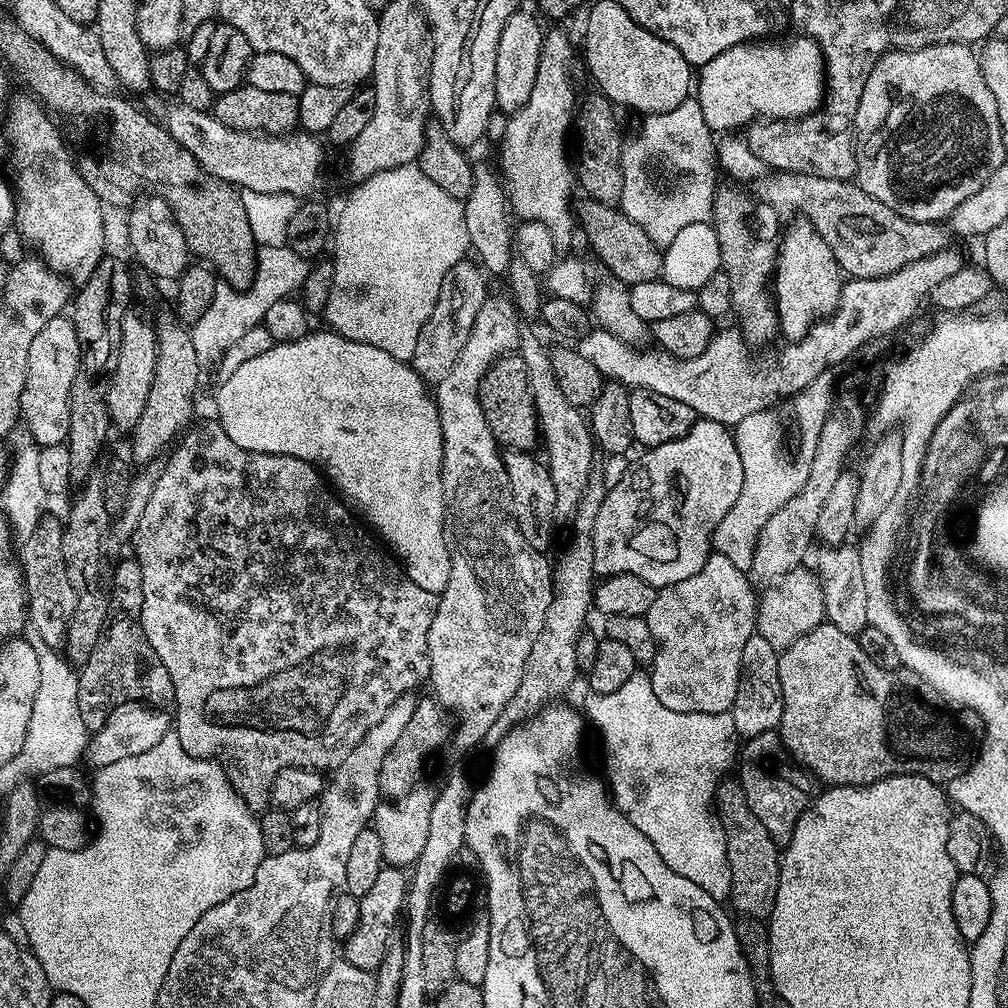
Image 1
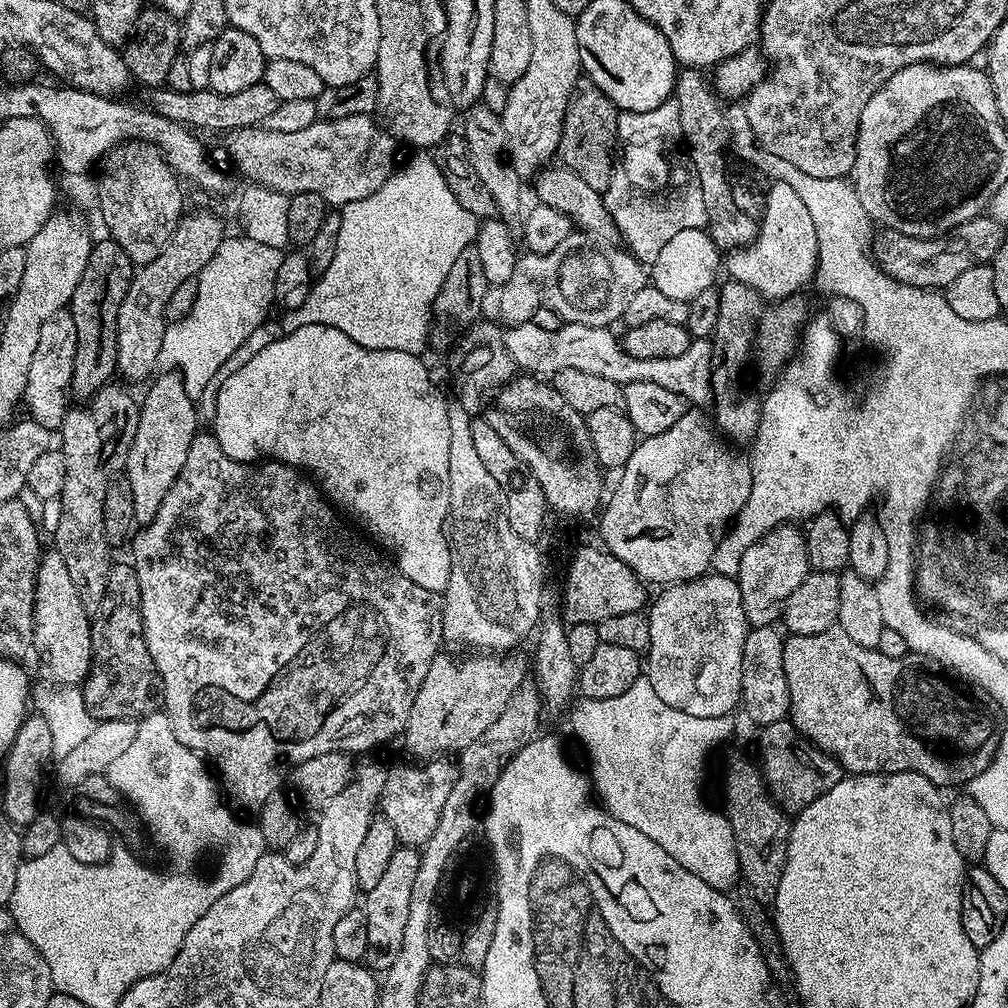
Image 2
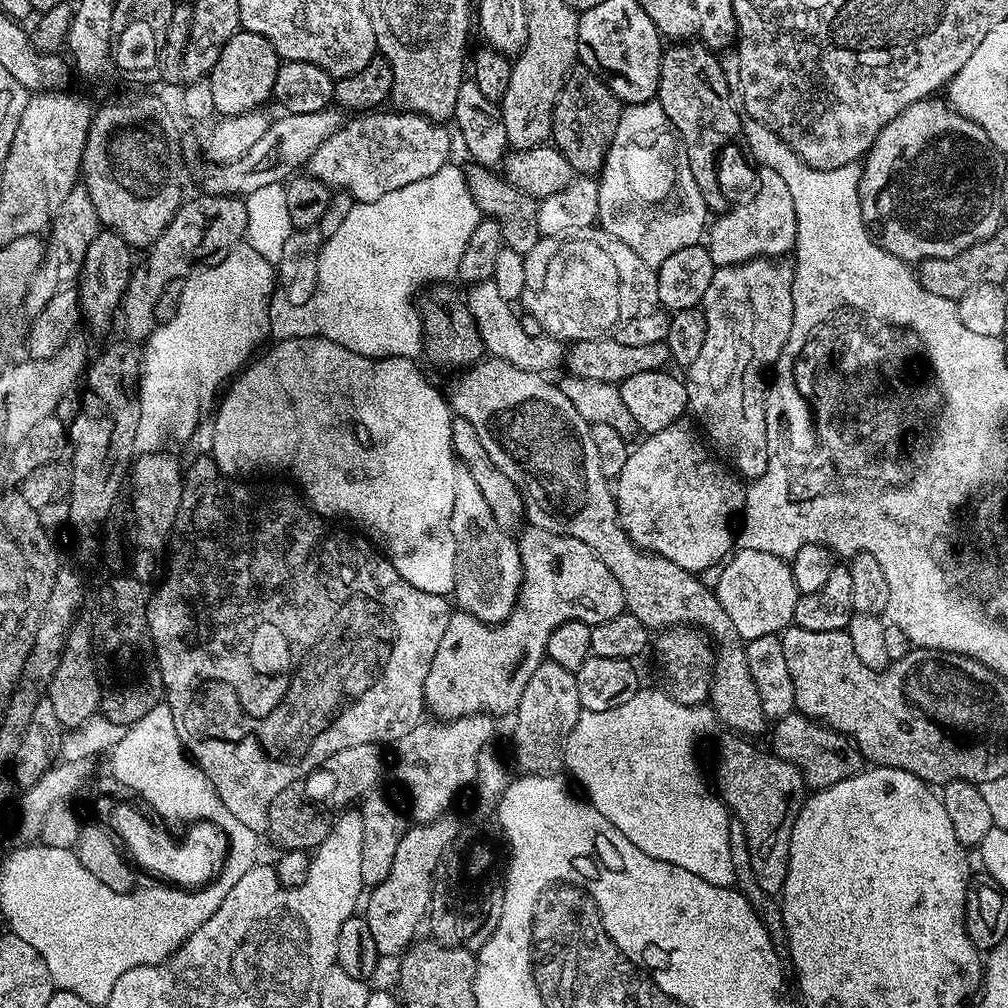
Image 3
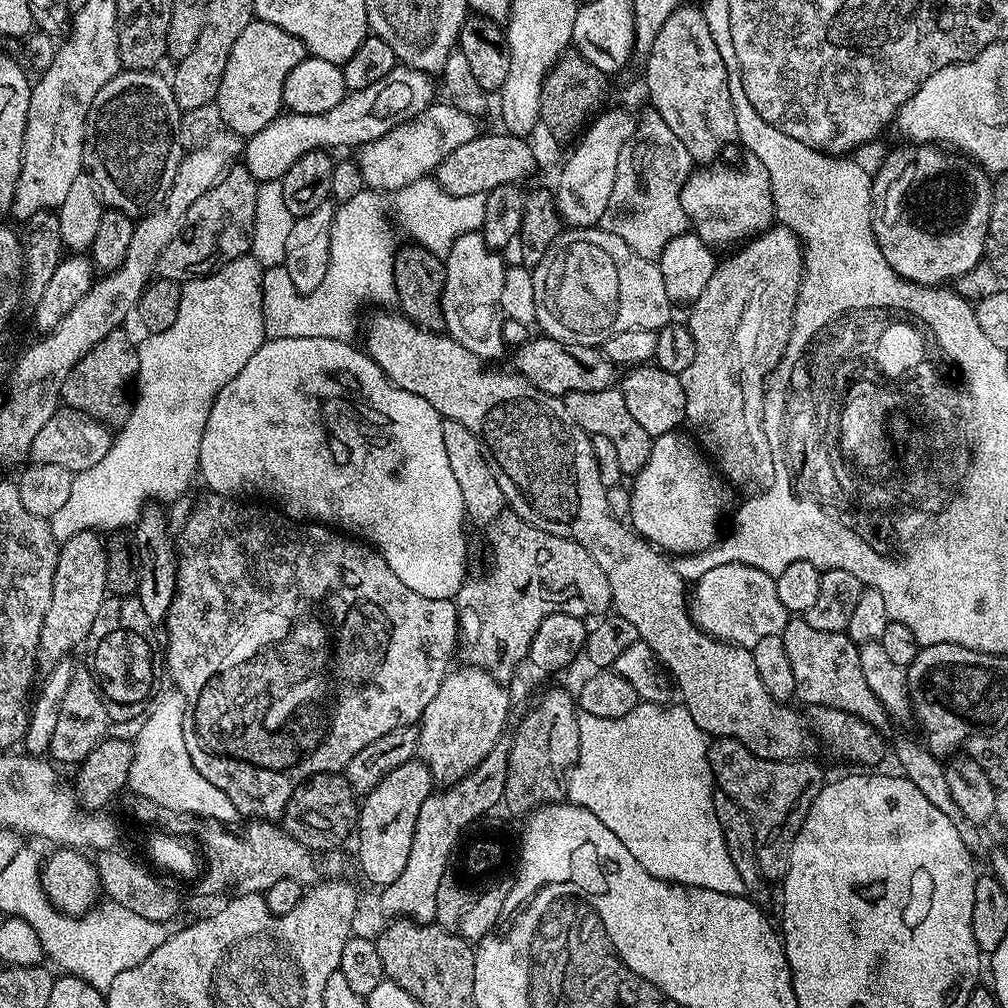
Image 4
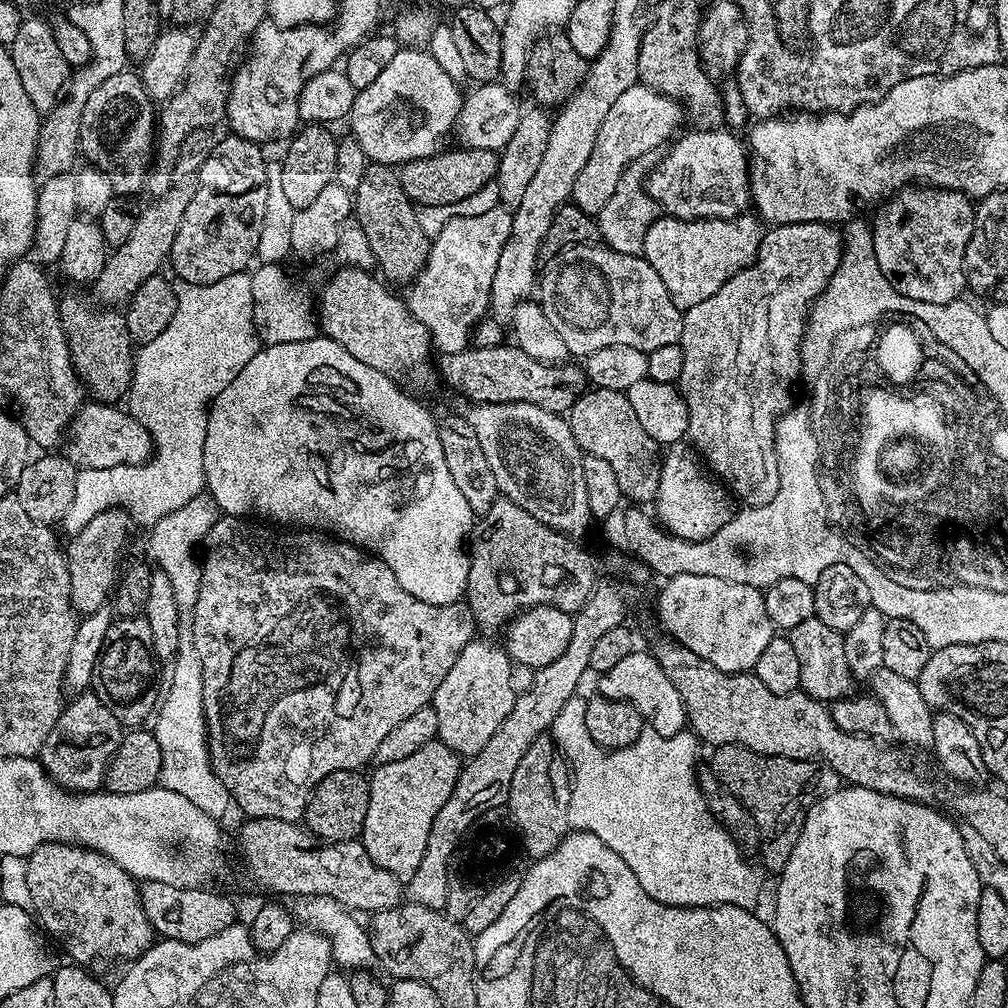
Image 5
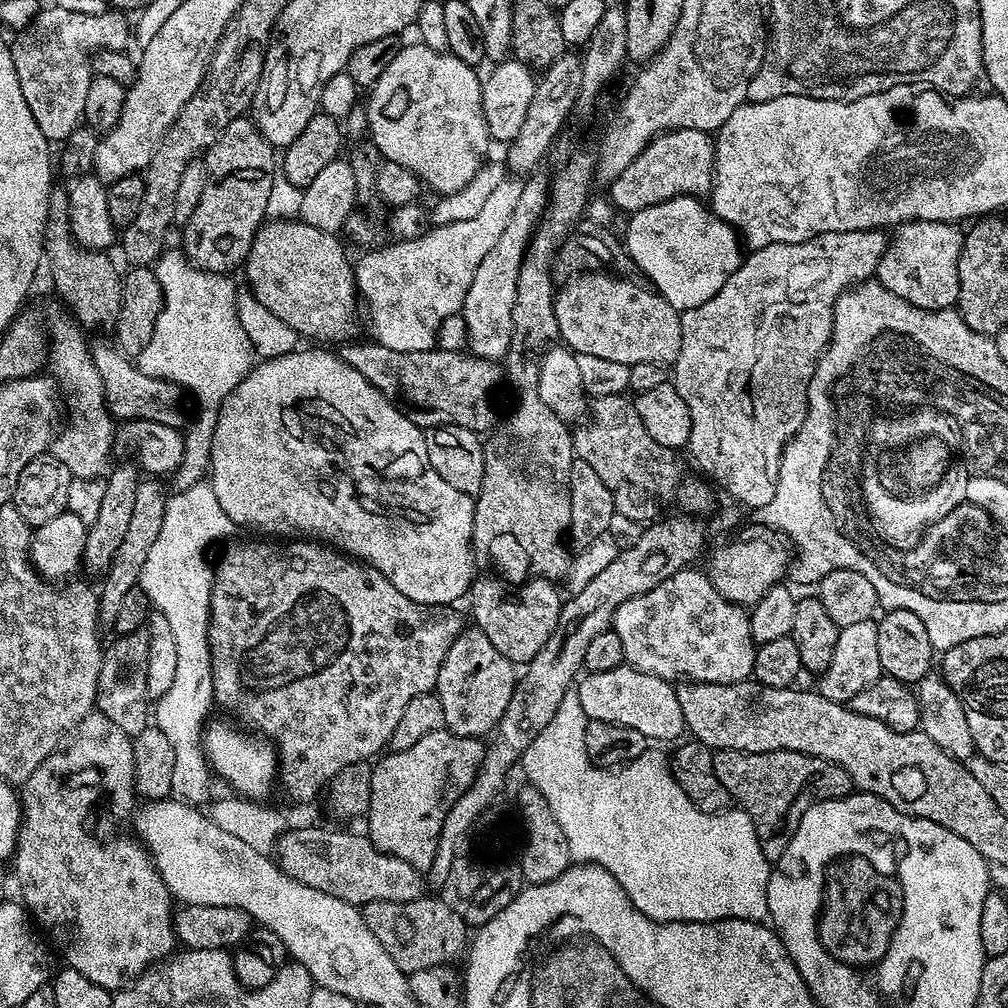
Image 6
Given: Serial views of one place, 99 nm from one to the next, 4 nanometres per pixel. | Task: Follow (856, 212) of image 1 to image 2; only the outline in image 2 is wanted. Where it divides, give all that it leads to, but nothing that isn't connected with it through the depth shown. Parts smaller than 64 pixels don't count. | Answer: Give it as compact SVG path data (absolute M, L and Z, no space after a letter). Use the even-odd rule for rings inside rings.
M991 215L975 216L970 222L959 224L954 231L934 240L910 238L887 230L871 241L870 248L881 270L897 280L899 284L909 284L915 288L946 290L954 278L959 278L966 270L979 264L991 264L1006 239L1005 225L993 220Z

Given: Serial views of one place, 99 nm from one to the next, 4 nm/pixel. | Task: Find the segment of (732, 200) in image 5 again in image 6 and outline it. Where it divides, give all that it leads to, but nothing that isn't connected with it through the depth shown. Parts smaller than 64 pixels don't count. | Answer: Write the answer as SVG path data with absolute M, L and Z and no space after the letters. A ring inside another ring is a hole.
M676 128L673 132L663 132L662 135L655 136L646 146L646 150L642 150L642 154L638 154L638 158L634 158L634 162L630 162L630 166L626 166L626 170L622 170L622 174L618 174L618 178L612 181L612 200L625 211L624 213L631 214L675 196L707 197L712 190L715 165L716 145L709 133L693 128Z

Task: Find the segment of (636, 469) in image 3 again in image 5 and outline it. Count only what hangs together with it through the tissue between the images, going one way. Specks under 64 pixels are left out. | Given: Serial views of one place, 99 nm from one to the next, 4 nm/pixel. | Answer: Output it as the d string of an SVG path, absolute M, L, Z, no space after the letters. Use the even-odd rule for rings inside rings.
M684 442L671 445L663 453L654 507L654 516L660 527L683 540L710 539L738 511L727 487L715 475L710 474L695 447Z

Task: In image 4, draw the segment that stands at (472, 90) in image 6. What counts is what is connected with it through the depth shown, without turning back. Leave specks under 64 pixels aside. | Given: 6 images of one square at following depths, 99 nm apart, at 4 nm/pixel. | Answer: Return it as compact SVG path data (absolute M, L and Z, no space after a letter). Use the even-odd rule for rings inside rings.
M397 66L382 82L366 86L366 90L348 92L344 100L326 114L281 114L270 127L247 137L242 153L243 167L258 182L281 181L286 170L290 170L302 154L332 148L355 149L361 144L381 140L392 128L415 120L431 107L437 99L432 80L433 77L427 72Z

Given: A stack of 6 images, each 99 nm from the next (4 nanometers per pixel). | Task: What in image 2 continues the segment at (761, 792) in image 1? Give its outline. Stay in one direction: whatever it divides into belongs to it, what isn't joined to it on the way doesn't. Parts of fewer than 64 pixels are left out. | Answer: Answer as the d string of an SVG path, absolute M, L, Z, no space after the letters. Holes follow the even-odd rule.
M791 719L770 722L763 725L759 732L760 737L756 740L756 748L760 751L758 764L773 797L781 805L792 810L810 806L810 802L814 802L822 794L826 794L826 790L838 786L838 782L845 779L846 773L837 760L801 738Z

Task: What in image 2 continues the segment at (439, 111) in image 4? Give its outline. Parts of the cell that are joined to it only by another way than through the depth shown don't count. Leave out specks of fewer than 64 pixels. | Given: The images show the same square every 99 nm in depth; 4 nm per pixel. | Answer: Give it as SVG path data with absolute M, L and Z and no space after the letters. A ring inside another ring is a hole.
M371 115L347 116L337 120L317 118L313 124L306 126L306 130L298 130L294 134L274 132L266 126L238 128L227 137L228 156L233 166L245 176L245 181L253 185L269 188L286 197L307 192L318 194L318 198L322 198L329 206L343 206L362 198L370 198L370 194L374 194L374 190L382 190L382 186L397 171L398 141L388 133L387 127L372 119Z

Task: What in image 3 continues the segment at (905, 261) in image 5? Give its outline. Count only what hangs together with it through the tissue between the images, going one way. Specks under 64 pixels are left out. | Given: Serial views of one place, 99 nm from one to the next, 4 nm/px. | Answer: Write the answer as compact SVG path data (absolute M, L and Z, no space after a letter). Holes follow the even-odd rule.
M940 98L914 102L890 118L862 160L859 192L864 224L882 250L905 262L954 258L1002 226L996 213L997 153L981 128L959 116L943 99L936 99Z

